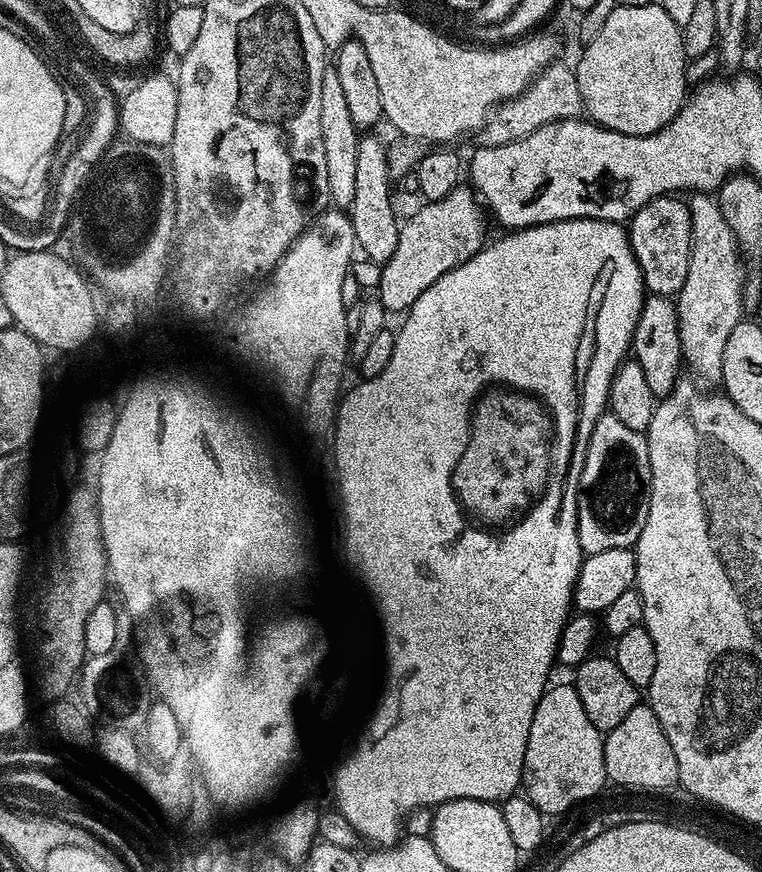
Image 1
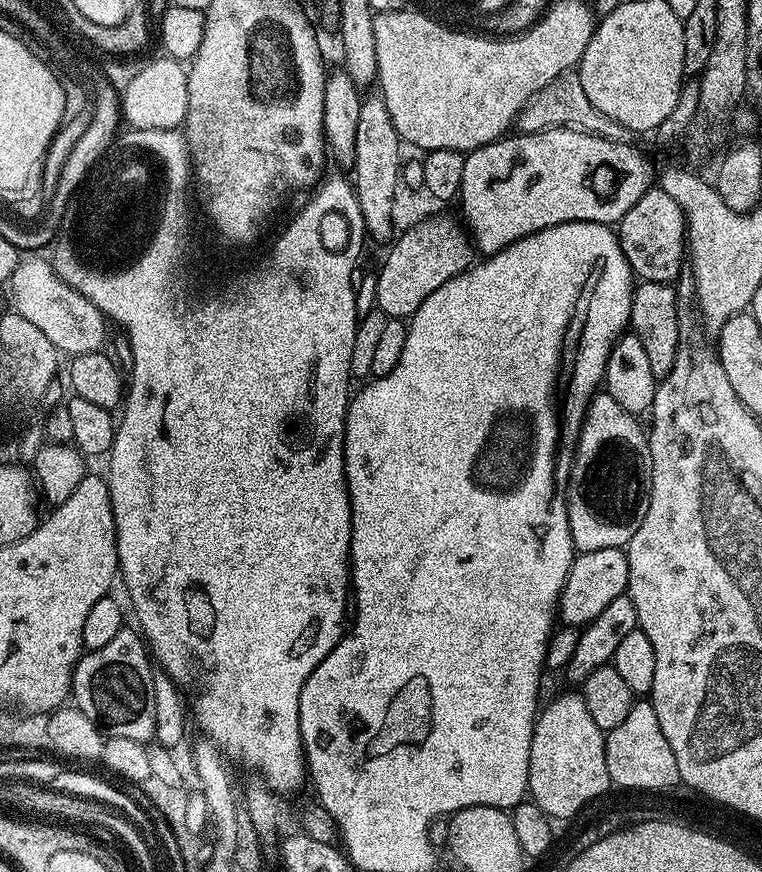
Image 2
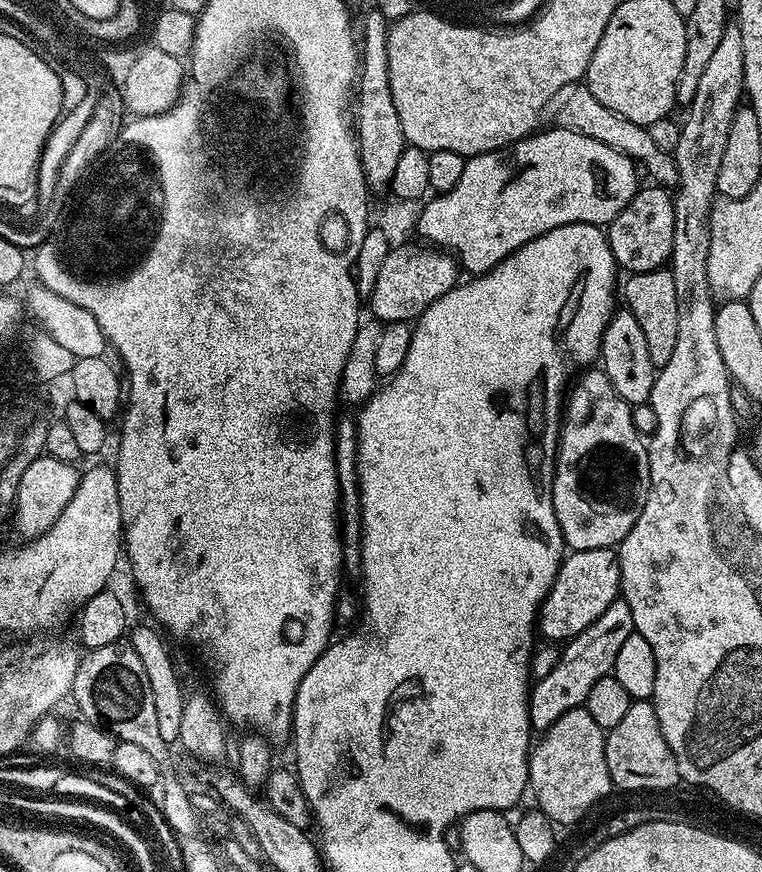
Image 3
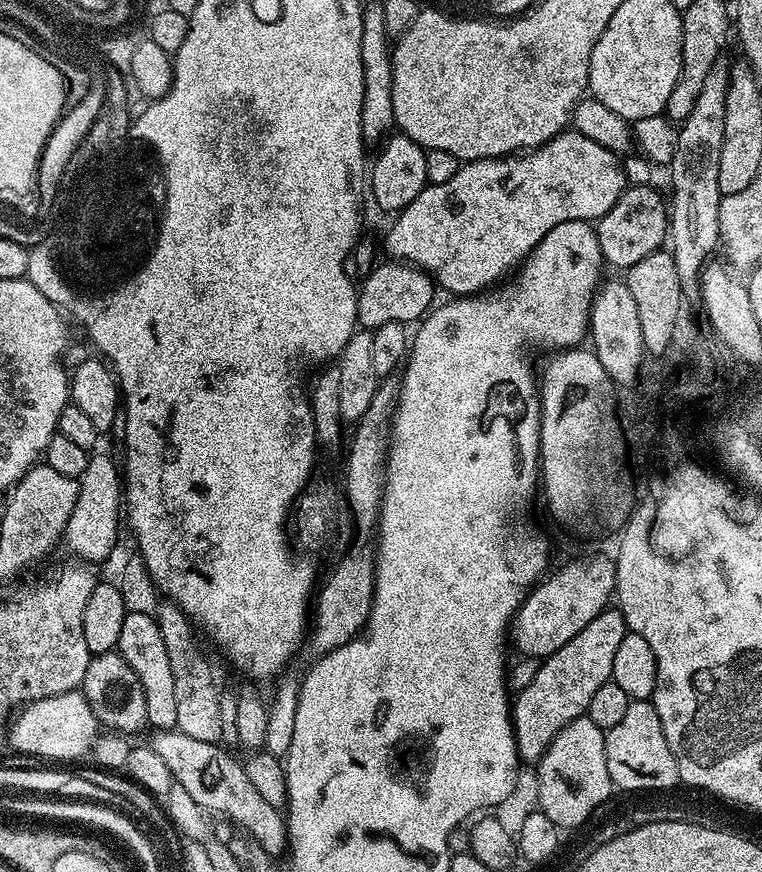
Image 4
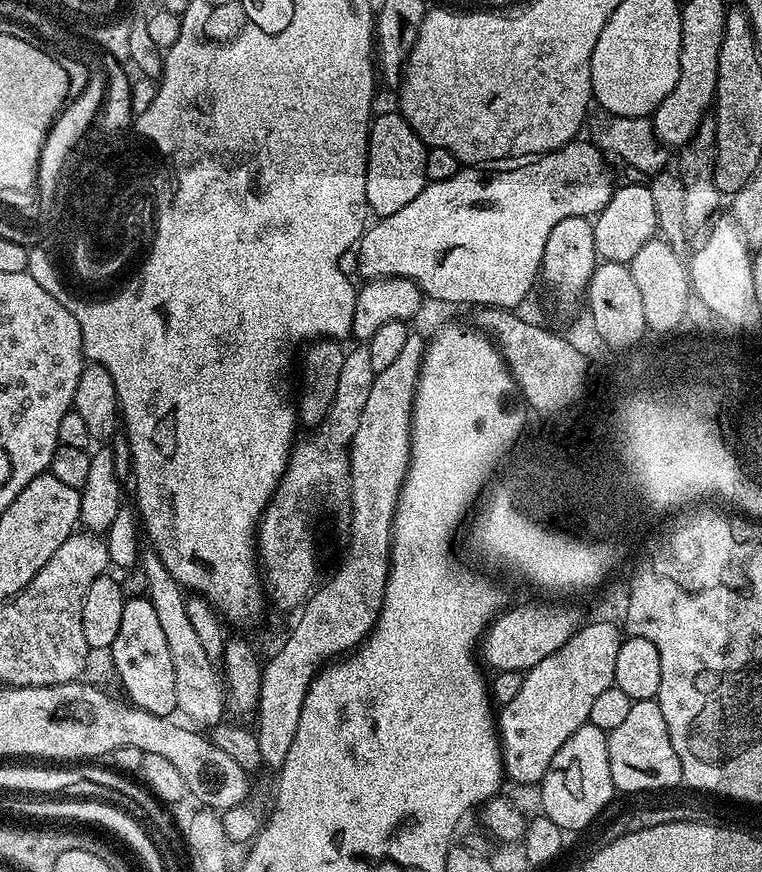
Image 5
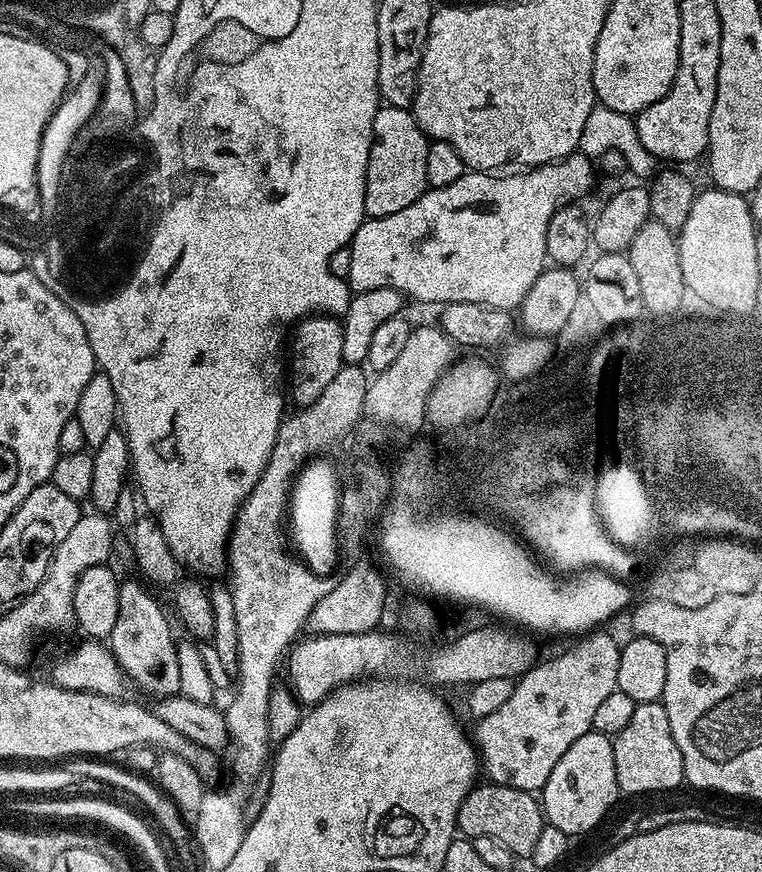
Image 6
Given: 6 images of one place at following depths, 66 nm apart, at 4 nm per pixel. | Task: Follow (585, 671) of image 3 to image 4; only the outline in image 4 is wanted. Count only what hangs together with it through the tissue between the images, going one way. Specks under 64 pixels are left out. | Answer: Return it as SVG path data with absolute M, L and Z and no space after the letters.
M619 607L605 608L590 626L578 630L562 650L540 660L538 674L534 682L522 690L512 704L512 729L516 735L516 752L525 765L535 765L544 756L544 751L554 742L554 738L570 722L587 713L590 698L598 686L612 679L614 653L622 638L628 633L628 623Z

